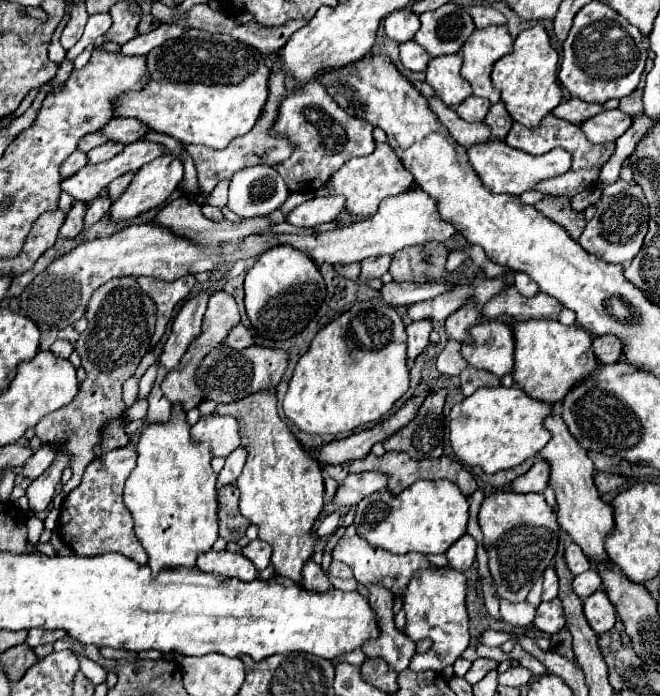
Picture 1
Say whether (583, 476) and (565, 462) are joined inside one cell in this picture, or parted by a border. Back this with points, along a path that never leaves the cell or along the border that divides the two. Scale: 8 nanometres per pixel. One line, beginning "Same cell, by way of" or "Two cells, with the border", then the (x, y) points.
Same cell, by way of (573, 472)

